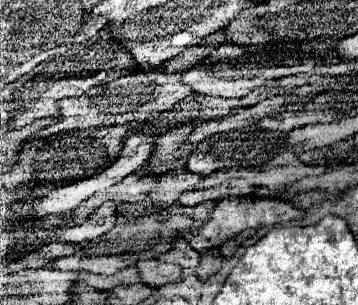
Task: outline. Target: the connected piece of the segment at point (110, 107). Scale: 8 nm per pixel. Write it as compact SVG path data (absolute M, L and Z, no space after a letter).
M135 71L131 75L123 75L119 85L107 83L107 85L97 85L91 87L89 91L95 93L85 93L81 97L71 97L71 99L61 99L61 109L59 109L59 119L51 123L49 127L33 133L31 137L47 137L51 133L61 133L61 131L71 131L71 129L89 129L89 127L107 127L107 123L113 121L113 117L131 113L131 111L143 111L153 113L153 111L169 111L173 105L185 97L191 95L191 89L179 81L177 75L167 75L161 71Z

